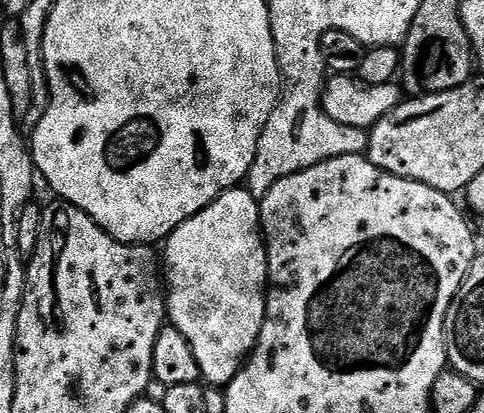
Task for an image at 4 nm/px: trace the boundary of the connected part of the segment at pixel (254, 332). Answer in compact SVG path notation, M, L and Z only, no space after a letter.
M246 188L226 190L221 197L210 202L201 212L197 212L192 218L185 220L179 225L165 239L163 248L163 254L161 250L161 262L165 267L165 301L167 303L167 318L170 325L175 326L177 332L181 332L181 336L185 336L185 340L189 340L189 348L193 348L193 356L197 356L197 364L199 365L202 381L204 383L212 382L213 385L219 386L219 388L226 388L235 379L235 374L239 371L239 367L243 365L245 359L254 350L259 339L259 333L263 327L263 321L267 319L267 291L269 289L267 280L267 247L263 245L263 236L259 225L259 202L256 195Z

